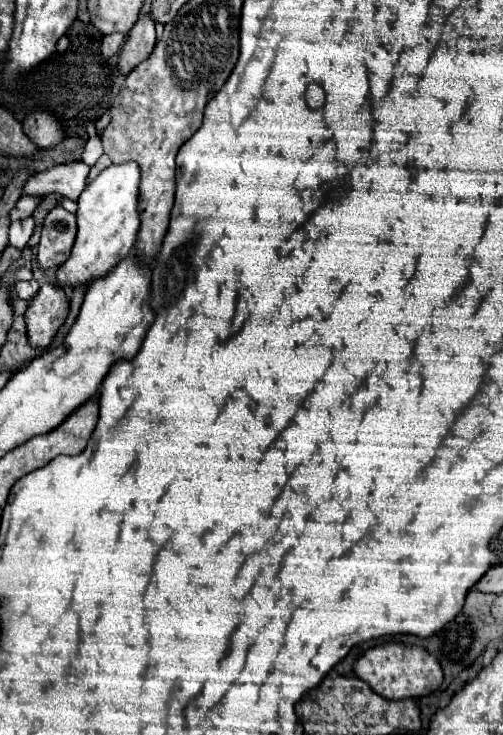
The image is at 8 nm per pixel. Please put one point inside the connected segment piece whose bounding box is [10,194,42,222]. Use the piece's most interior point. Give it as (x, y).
(26, 205)

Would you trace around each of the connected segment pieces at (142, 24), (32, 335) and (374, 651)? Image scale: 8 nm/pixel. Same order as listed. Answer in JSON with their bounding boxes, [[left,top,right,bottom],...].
[[118,16,154,76],[26,284,68,348],[354,642,442,700]]

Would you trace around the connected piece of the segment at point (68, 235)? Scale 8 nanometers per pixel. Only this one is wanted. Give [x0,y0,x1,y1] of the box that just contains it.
[38,208,76,268]

